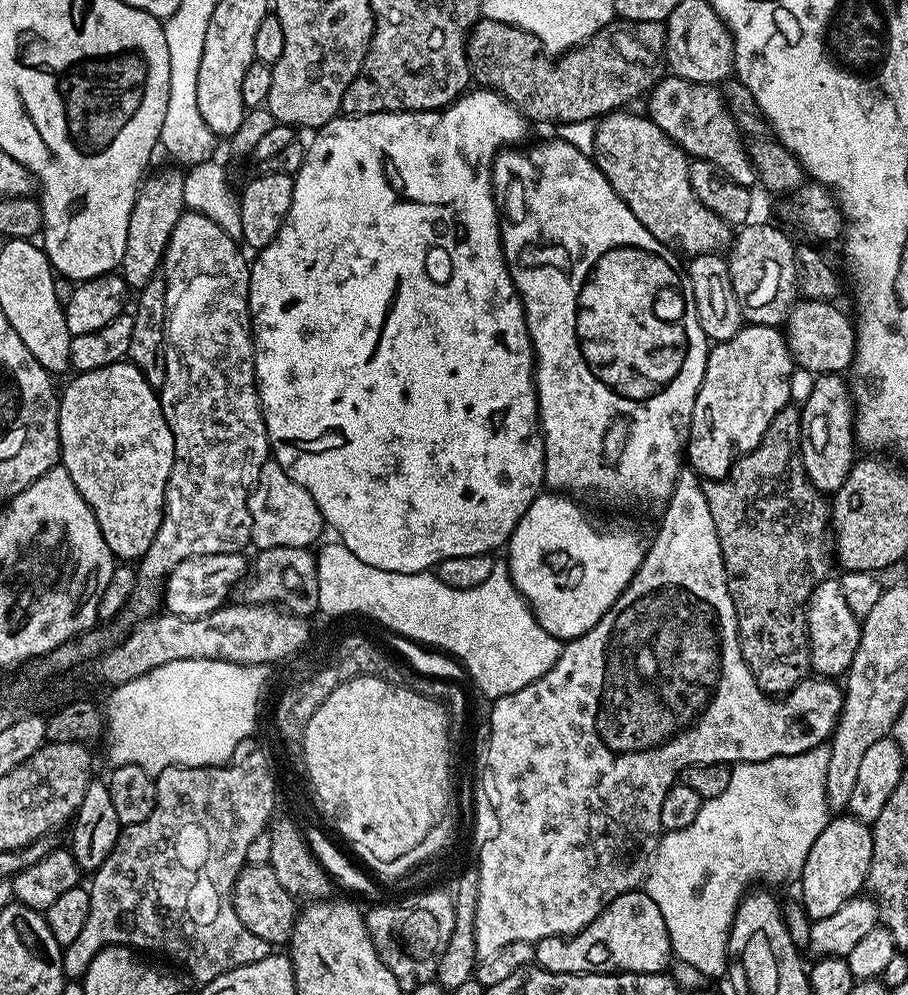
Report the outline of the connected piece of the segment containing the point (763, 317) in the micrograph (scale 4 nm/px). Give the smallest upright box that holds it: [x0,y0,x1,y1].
[726,222,798,328]

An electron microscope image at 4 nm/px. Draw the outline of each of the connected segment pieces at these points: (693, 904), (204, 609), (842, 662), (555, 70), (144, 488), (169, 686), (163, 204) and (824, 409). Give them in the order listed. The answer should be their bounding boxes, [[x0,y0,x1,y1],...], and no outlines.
[[642,743,830,978],[162,552,249,618],[808,579,861,678],[468,18,666,124],[58,362,176,562],[102,660,264,774],[119,168,186,289],[800,375,858,494]]

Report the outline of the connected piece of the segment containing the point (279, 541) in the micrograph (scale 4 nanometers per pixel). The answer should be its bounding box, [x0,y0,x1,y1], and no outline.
[248,458,326,549]

